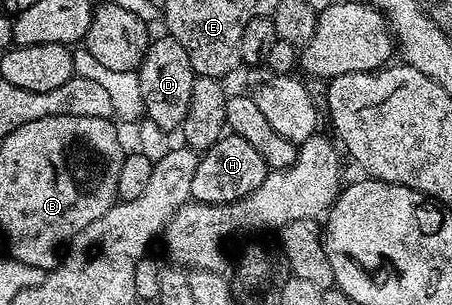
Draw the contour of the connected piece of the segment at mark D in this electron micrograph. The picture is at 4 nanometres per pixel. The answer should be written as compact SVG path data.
M162 35L161 38L150 40L149 50L141 60L140 69L136 70L139 87L143 91L145 117L156 128L170 131L180 130L185 122L187 107L191 107L191 87L195 76L191 67L191 59L187 59L187 51L173 37Z

